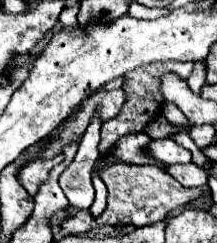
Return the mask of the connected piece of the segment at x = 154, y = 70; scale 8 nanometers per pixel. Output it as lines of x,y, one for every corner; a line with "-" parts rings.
187,61
187,63
147,63
143,67
137,67
135,71
129,71
127,75
123,75
123,91
127,95
119,115
115,115
115,119
107,119
103,121
103,127
101,127
101,143
99,143
99,151
105,153
107,149
111,149
119,137
123,135
129,135
129,133
141,133
143,127
161,111
163,107
163,95
159,91
159,77
163,75
163,71
173,71
177,73
179,77
187,79
189,73
191,73
193,65

